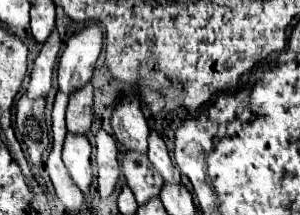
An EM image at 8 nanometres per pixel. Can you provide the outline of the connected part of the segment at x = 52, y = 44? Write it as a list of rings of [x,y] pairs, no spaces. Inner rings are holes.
[[[54,28],[50,32],[48,40],[42,44],[40,54],[36,56],[34,66],[32,66],[32,72],[30,72],[28,96],[32,100],[48,94],[50,84],[52,84],[52,74],[54,74],[54,64],[56,64],[58,52],[60,52],[60,36],[58,36],[58,30]]]

